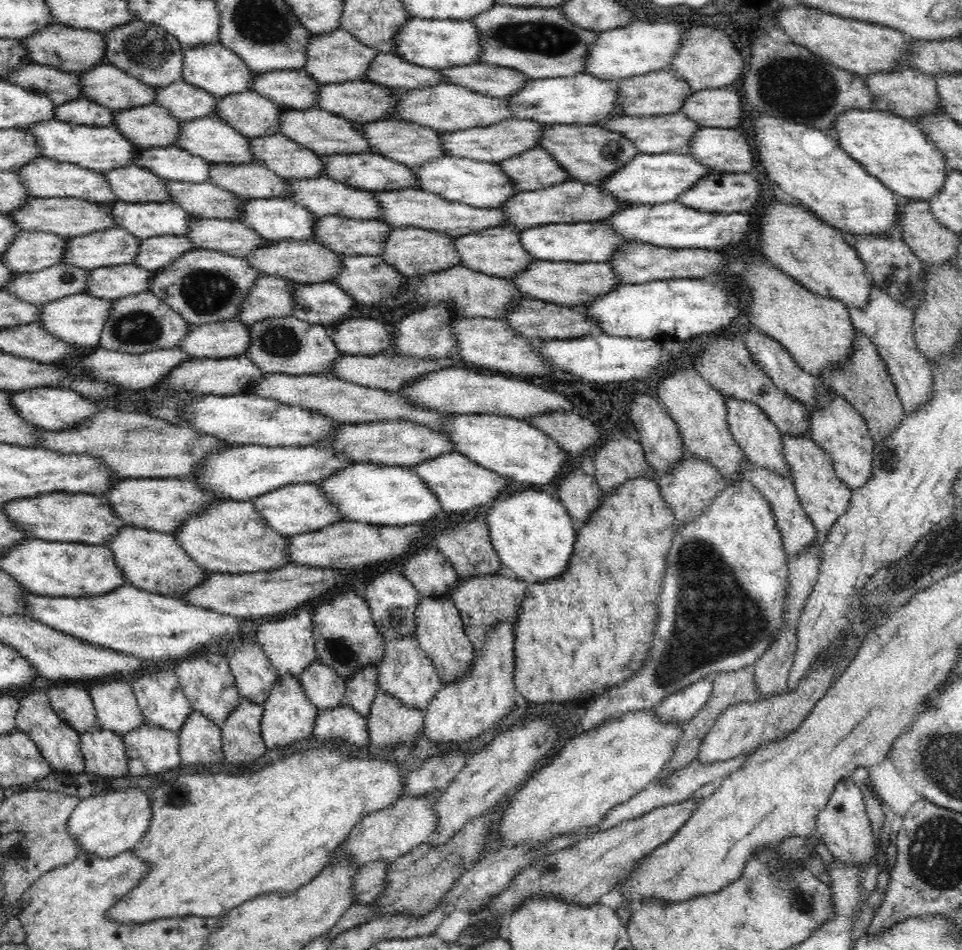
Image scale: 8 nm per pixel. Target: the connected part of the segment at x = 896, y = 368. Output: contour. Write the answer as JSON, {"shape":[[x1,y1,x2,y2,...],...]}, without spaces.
{"shape":[[878,285,871,286,868,302,864,308,848,307,853,325,864,331,864,334,878,347,878,353,887,365,904,411,906,414,911,413,934,396,932,393,934,377,928,360,925,360,916,342,913,312,903,304,897,303]]}

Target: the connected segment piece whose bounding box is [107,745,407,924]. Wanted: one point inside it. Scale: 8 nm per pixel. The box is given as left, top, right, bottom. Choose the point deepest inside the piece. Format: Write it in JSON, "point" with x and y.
{"point":[216,840]}

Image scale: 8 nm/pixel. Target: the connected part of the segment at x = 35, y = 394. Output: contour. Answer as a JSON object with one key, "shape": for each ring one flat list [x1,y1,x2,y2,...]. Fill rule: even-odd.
{"shape":[[42,386,42,388,22,390,22,392,10,391,10,397,12,397,12,407,16,409,24,421,28,421,28,424,36,425,40,429,50,430,51,432,76,428,84,420,90,420,89,416,99,413,97,404,82,397,74,390]]}

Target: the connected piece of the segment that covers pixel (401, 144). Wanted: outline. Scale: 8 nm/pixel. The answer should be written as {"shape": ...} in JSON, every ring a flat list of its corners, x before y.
{"shape":[[376,119,367,123,360,123,359,128,363,130,364,138,374,153,406,164,411,170,430,159,450,155,441,147,439,131,416,123,396,119]]}

